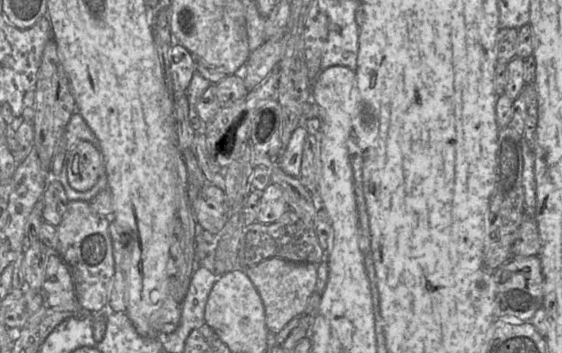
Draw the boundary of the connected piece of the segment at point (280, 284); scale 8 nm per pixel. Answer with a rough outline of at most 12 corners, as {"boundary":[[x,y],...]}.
{"boundary":[[269,258],[245,269],[274,335],[305,310],[317,265]]}

